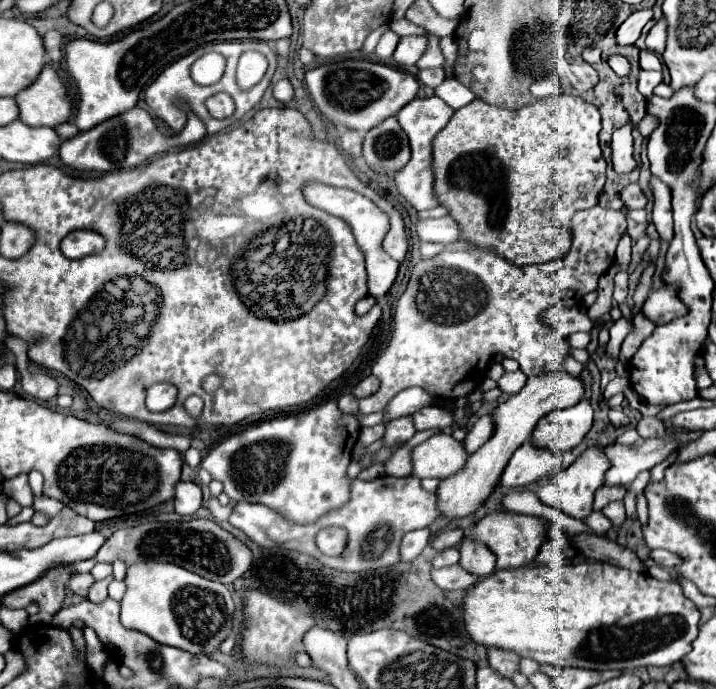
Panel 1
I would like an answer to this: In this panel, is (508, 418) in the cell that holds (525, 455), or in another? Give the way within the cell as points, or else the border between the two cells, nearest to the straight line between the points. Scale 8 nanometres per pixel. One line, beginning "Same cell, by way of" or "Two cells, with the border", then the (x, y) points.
Two cells, with the border (499, 484), (502, 472), (508, 465), (510, 458), (514, 455), (514, 452), (522, 444), (531, 441)

